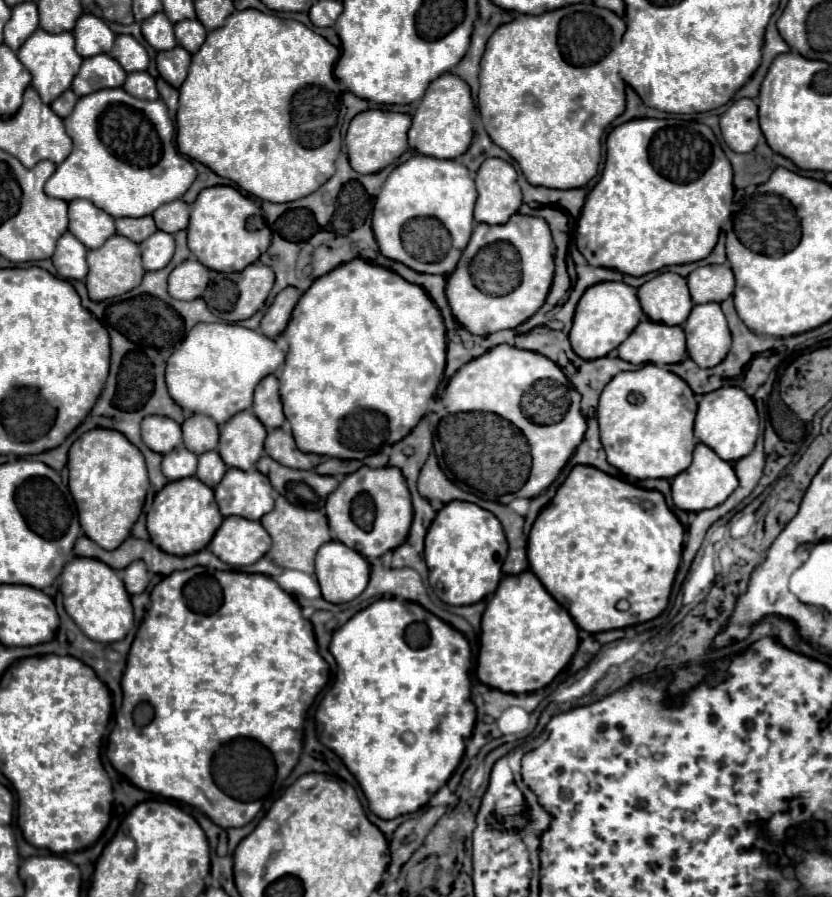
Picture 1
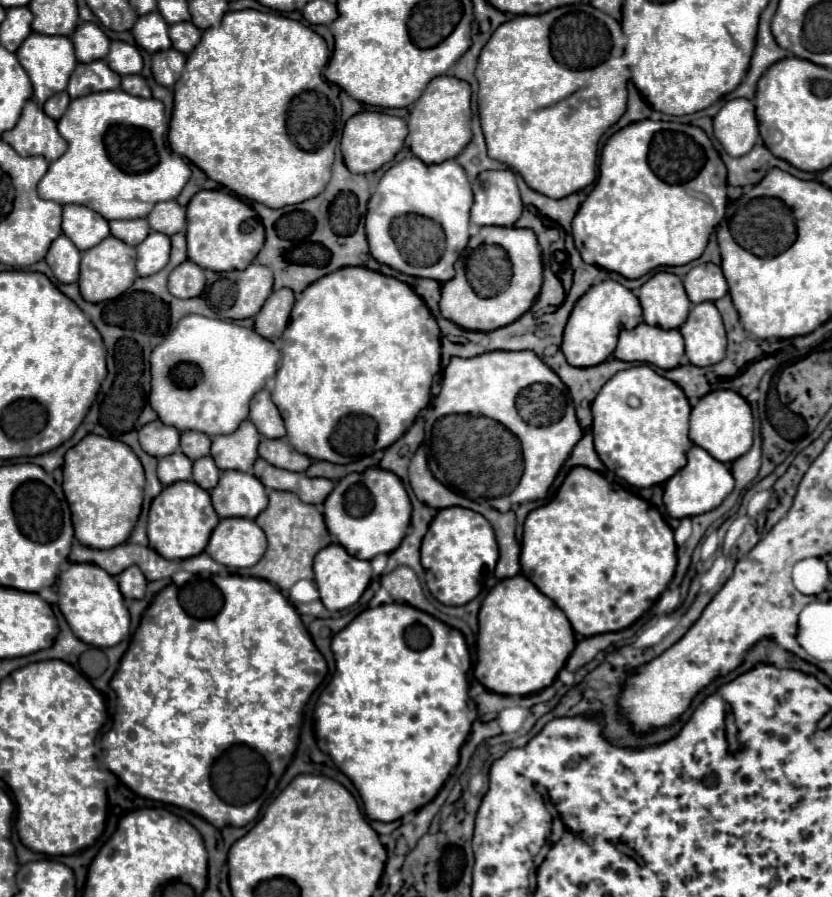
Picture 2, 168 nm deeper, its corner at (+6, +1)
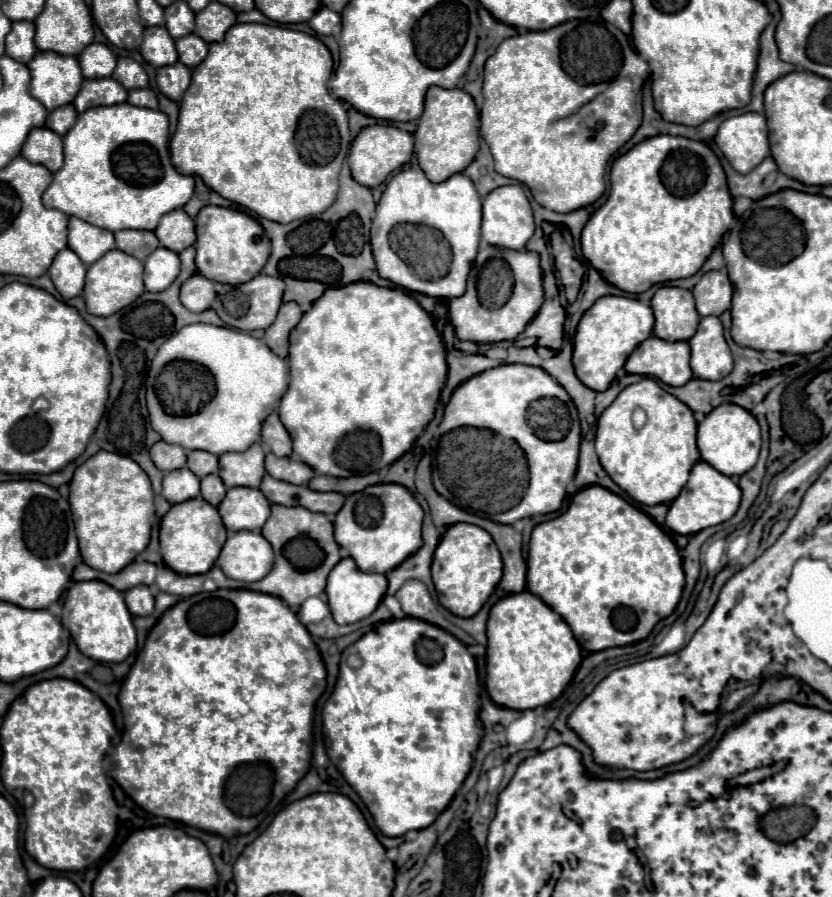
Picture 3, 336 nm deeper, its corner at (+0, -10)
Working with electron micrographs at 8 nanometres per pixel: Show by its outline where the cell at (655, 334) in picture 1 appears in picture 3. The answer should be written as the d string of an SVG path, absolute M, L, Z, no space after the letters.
M656 336L644 340L626 360L628 374L654 376L668 386L682 386L692 380L688 342L666 342Z

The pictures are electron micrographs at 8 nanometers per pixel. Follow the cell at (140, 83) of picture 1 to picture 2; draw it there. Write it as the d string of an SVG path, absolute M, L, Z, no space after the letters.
M132 75L132 77L122 77L122 89L126 93L138 95L138 97L150 97L150 87L142 75Z

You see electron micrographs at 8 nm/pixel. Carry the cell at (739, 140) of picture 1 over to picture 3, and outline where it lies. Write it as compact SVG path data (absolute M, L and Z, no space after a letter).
M758 112L724 120L714 142L738 174L748 174L770 154L766 118Z

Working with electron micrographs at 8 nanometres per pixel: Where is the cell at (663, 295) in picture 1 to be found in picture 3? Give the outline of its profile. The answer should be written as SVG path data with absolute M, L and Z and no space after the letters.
M662 286L652 298L652 310L656 316L654 334L668 342L690 340L700 322L694 296L684 288Z

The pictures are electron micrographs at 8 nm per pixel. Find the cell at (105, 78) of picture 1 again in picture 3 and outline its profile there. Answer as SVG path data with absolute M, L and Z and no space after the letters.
M98 78L98 80L84 80L74 106L78 112L84 112L94 106L112 106L122 104L128 98L128 90L122 88L114 78Z

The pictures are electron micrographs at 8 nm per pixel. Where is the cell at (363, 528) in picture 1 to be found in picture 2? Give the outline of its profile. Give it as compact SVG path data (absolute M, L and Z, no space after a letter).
M370 467L364 473L350 473L340 479L324 503L326 527L352 557L374 559L380 553L392 553L410 525L410 499L402 481L386 469Z

